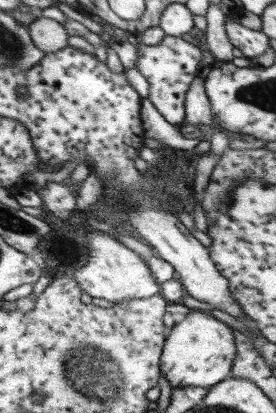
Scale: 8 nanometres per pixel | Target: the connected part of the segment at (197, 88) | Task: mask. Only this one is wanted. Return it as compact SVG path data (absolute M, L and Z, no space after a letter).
M199 75L190 84L186 99L185 121L192 125L211 125L218 128L219 123L215 122L213 113L208 107L208 97L205 88L205 79Z

